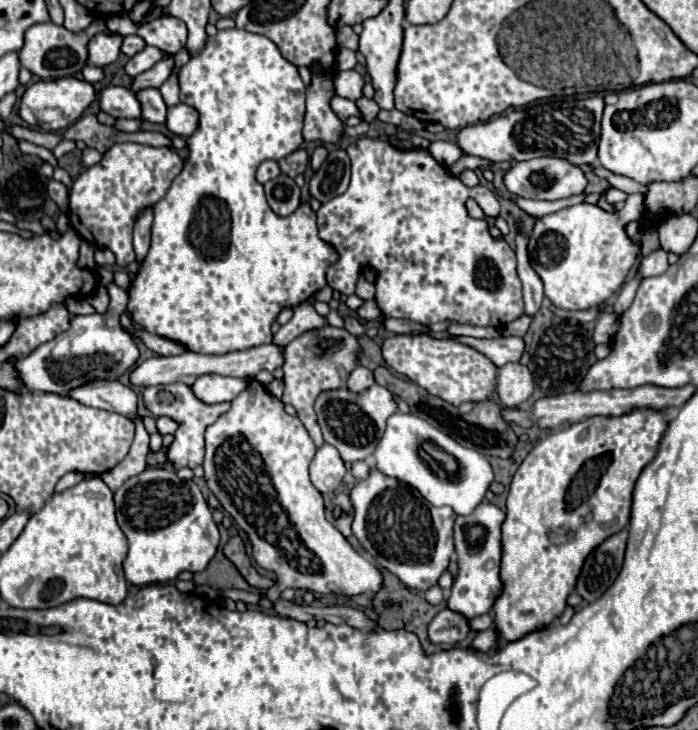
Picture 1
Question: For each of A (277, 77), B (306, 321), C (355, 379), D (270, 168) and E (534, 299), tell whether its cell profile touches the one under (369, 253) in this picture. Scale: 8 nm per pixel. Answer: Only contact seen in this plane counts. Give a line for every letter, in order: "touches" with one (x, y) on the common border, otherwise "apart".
A: touches (328, 246)
B: apart
C: apart
D: apart
E: touches (520, 282)

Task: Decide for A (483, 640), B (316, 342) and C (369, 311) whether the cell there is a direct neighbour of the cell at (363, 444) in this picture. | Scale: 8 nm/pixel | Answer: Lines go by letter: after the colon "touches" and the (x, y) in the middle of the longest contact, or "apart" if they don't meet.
A: apart
B: touches (316, 413)
C: apart

